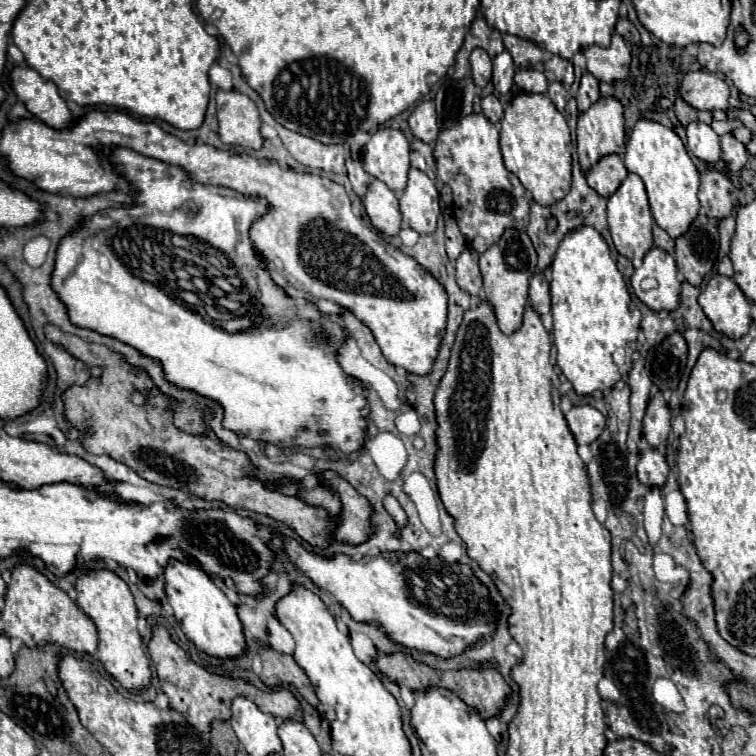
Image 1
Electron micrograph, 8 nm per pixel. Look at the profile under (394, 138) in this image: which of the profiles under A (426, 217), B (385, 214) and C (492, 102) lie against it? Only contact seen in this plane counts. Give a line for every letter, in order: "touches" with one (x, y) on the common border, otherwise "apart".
A: touches (406, 182)
B: touches (386, 185)
C: apart

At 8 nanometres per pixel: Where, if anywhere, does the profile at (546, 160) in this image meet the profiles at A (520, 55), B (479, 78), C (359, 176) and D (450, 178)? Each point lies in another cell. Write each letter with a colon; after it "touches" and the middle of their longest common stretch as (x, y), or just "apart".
A: apart
B: apart
C: apart
D: touches (501, 153)

